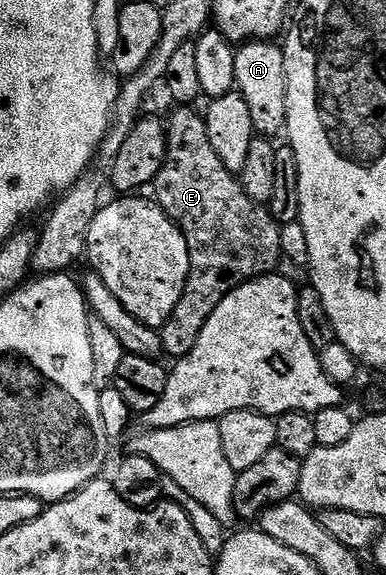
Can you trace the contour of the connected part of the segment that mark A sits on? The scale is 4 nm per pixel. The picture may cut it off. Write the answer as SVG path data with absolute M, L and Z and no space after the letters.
M273 39L248 40L237 45L234 57L234 86L244 102L248 102L255 133L262 138L278 138L278 135L281 137L286 131L288 118L288 74L284 74L282 44Z

